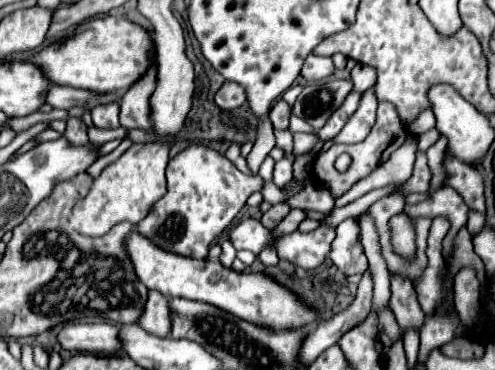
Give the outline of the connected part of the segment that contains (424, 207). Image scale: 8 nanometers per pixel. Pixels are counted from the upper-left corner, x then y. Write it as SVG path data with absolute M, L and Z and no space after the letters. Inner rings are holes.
M440 188L432 194L428 202L421 202L415 205L406 205L405 213L411 218L438 218L446 216L450 220L450 230L442 241L442 254L448 259L454 252L454 238L458 236L460 228L468 222L468 206L460 198L460 194L454 188Z

